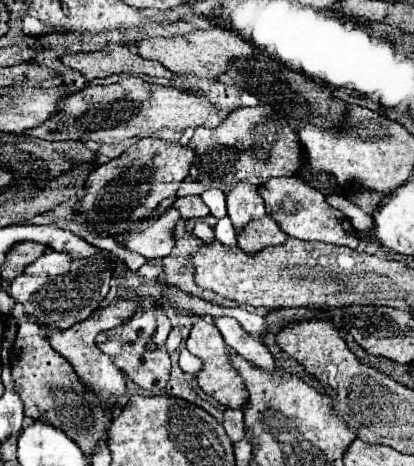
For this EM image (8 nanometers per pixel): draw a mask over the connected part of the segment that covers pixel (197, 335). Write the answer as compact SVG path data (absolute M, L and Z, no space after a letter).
M199 318L199 320L195 322L195 326L191 328L191 334L189 334L189 338L187 338L185 344L187 344L187 350L189 350L191 354L195 354L197 358L201 358L201 362L203 362L203 368L195 374L197 386L199 386L205 394L209 394L211 398L215 398L219 404L223 404L223 406L227 406L227 408L245 408L245 406L249 404L249 400L247 400L249 396L247 396L245 382L241 380L239 372L233 368L233 364L231 364L231 360L229 360L231 350L227 348L227 344L225 344L221 332L217 330L217 326L215 326L213 322L209 322L209 320Z

